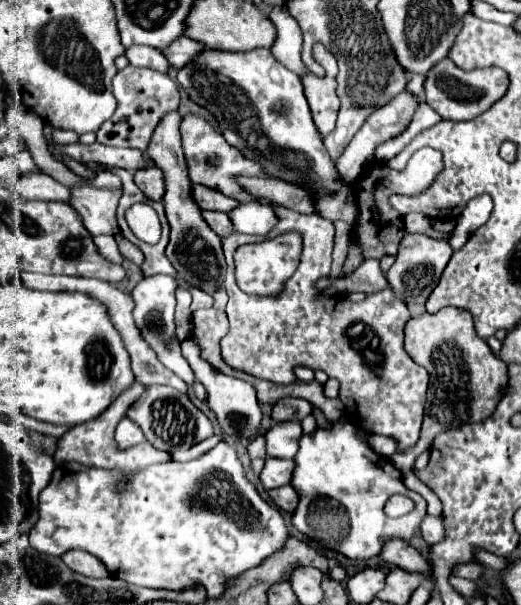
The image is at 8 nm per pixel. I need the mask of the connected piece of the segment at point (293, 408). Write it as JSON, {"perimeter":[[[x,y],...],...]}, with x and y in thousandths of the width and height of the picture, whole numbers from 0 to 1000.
{"perimeter":[[[539,658],[524,668],[524,684],[520,691],[528,698],[543,698],[543,694],[582,694],[589,684],[601,681],[601,671],[582,661],[582,658]]]}

